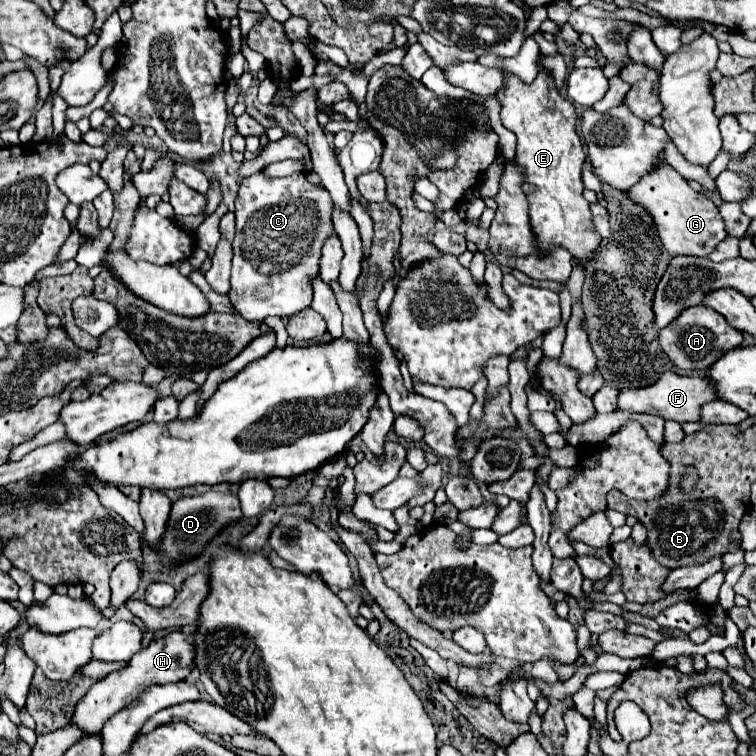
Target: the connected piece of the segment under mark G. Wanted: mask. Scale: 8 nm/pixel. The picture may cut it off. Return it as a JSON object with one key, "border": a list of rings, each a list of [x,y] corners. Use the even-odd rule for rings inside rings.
{"border":[[[661,161],[655,171],[643,175],[639,183],[627,191],[627,197],[635,205],[639,205],[647,215],[651,215],[661,243],[673,257],[675,255],[707,257],[715,249],[715,245],[727,237],[717,205],[709,197],[693,191],[689,183],[665,161]]]}

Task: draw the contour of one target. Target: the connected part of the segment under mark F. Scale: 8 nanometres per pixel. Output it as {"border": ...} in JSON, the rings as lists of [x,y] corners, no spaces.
{"border":[[[663,373],[655,385],[643,389],[623,389],[619,393],[619,409],[629,409],[635,413],[651,413],[663,419],[673,419],[677,423],[699,421],[701,407],[717,399],[717,393],[713,389],[715,387],[709,377],[681,377],[675,373]]]}

